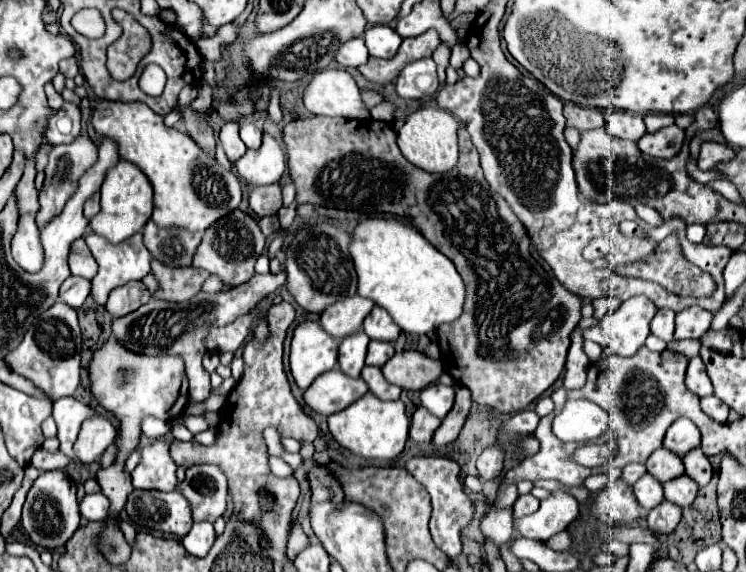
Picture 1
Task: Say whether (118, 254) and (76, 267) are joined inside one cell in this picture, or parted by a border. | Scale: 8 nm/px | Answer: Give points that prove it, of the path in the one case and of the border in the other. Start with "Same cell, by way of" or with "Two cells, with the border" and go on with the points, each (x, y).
Two cells, with the border (83, 238), (98, 264), (98, 272), (91, 280)

